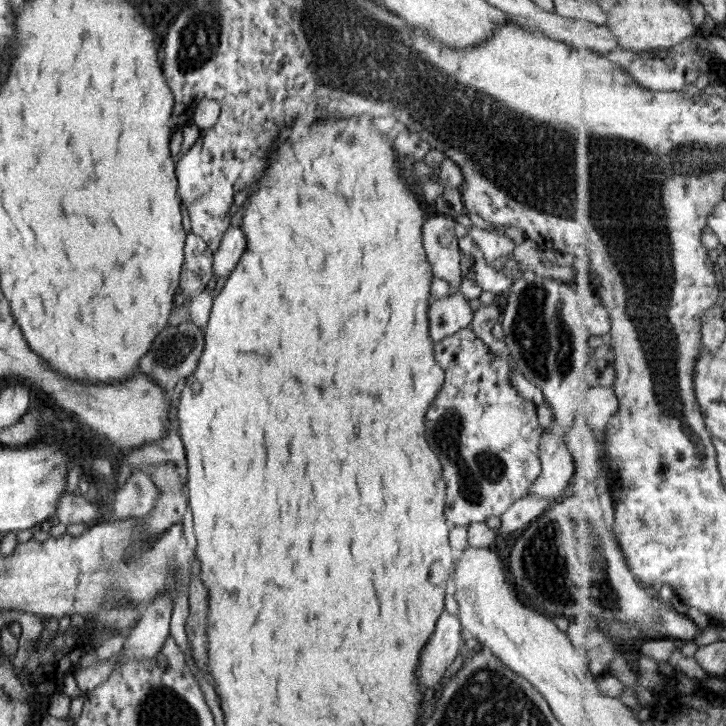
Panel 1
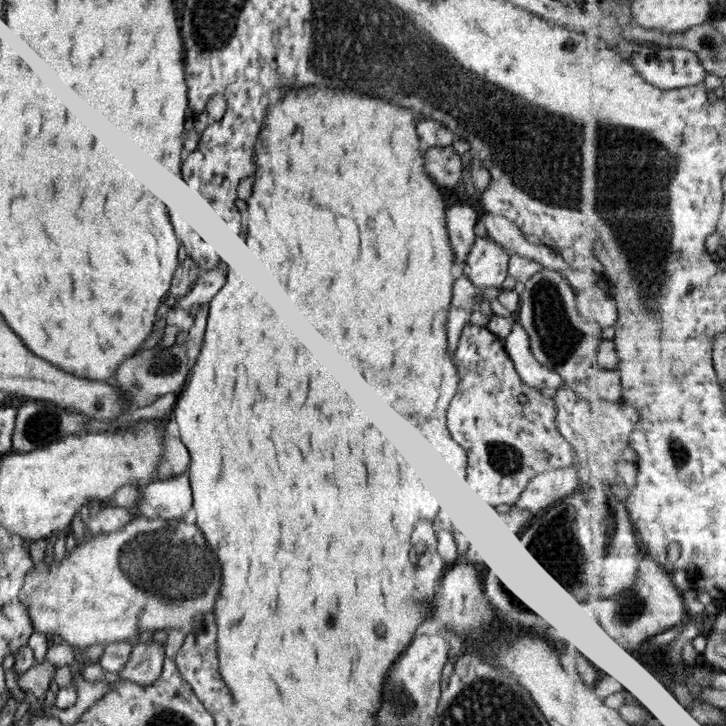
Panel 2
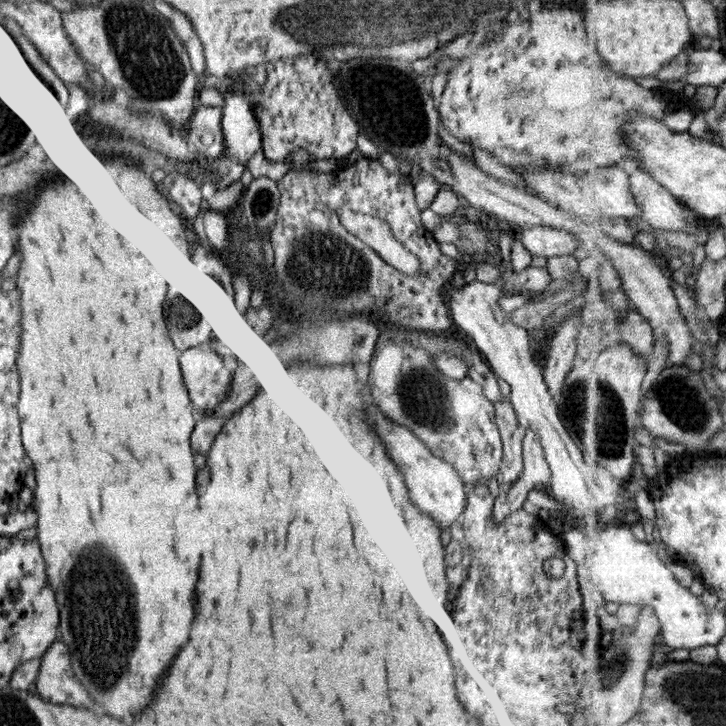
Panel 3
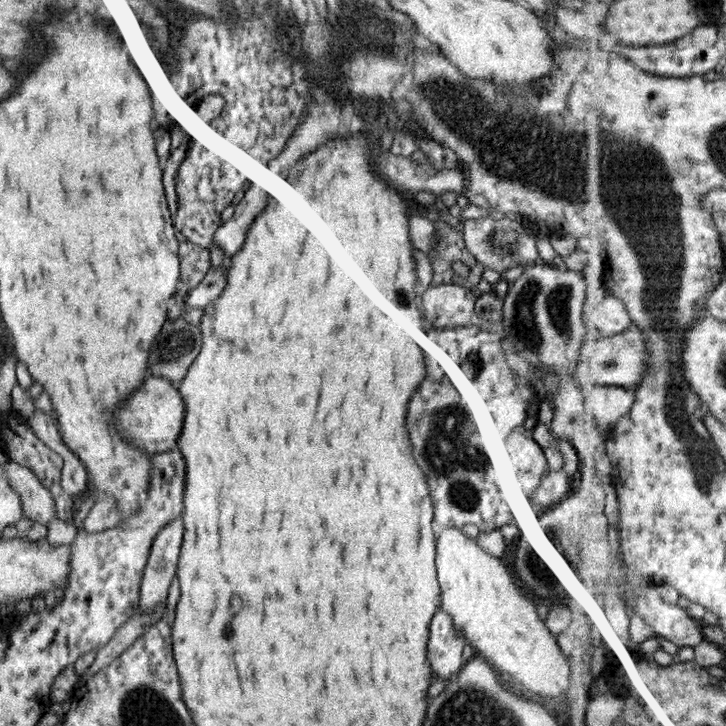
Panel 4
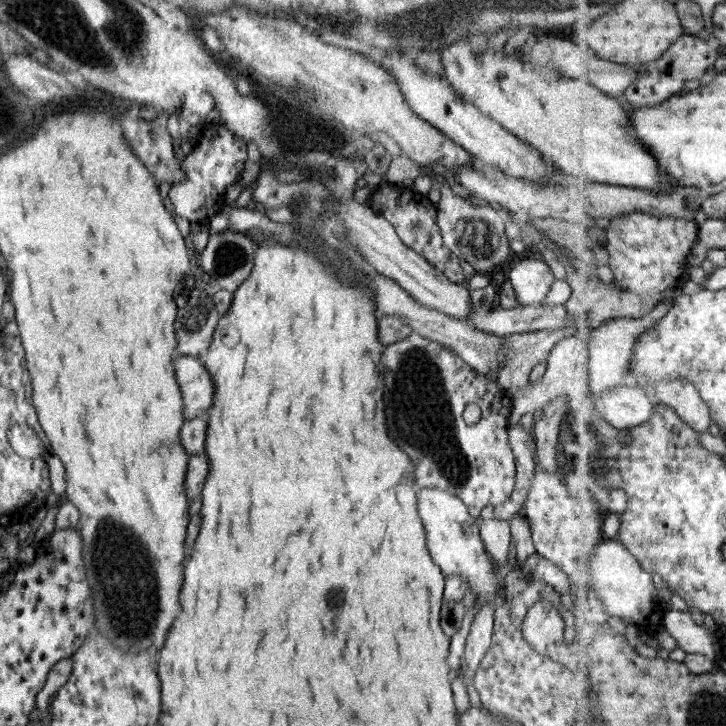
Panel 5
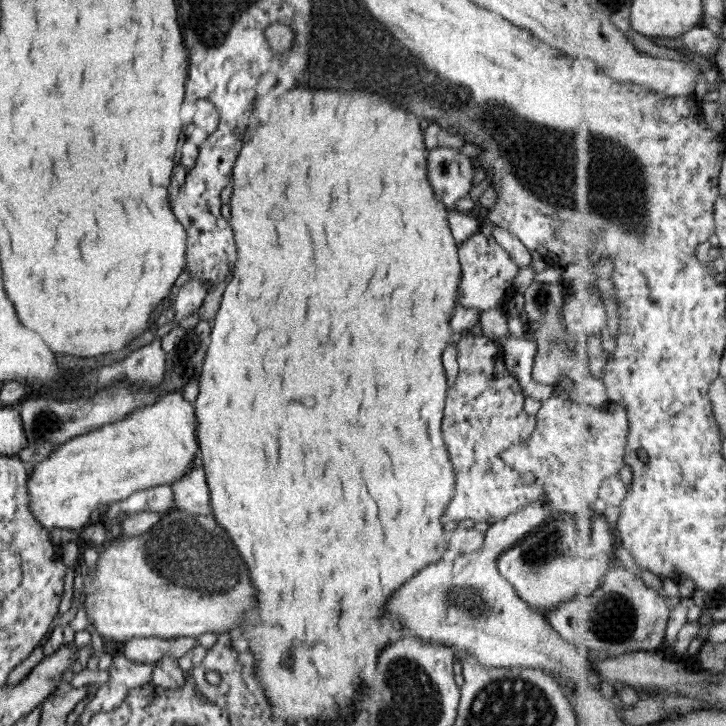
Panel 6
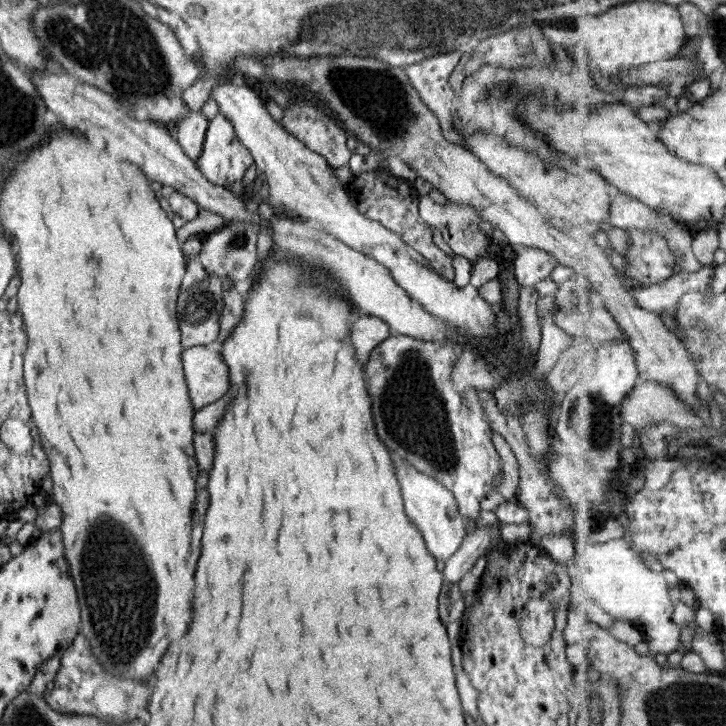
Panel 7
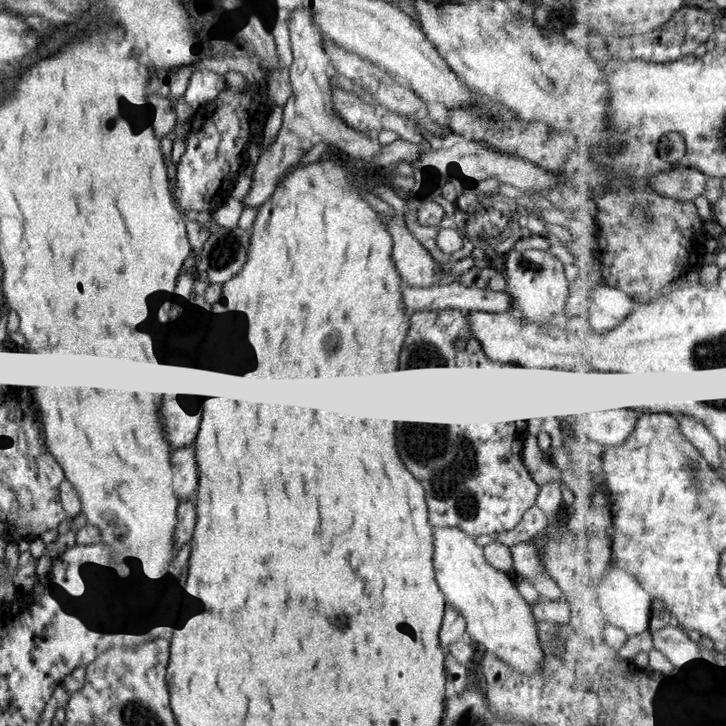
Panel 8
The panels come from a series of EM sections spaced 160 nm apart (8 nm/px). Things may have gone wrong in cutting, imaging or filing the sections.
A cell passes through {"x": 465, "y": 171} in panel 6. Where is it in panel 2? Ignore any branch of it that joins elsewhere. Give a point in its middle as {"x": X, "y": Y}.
{"x": 444, "y": 164}

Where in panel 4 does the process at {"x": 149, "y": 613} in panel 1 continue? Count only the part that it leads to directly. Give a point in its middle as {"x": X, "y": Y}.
{"x": 163, "y": 565}

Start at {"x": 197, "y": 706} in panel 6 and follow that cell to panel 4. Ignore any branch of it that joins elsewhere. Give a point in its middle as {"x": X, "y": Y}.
{"x": 131, "y": 717}

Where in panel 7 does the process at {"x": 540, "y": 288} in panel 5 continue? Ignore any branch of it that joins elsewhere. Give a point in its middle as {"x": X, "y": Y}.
{"x": 532, "y": 265}

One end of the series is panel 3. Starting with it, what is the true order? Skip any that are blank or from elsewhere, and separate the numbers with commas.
3, 7, 5, 8, 4, 1, 2, 6

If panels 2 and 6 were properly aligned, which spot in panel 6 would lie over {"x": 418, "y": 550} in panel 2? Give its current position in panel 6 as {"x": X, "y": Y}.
{"x": 429, "y": 540}

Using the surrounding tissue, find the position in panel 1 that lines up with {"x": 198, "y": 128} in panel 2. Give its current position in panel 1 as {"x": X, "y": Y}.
{"x": 189, "y": 137}

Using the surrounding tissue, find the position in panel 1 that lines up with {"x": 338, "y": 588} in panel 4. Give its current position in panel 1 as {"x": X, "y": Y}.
{"x": 345, "y": 582}

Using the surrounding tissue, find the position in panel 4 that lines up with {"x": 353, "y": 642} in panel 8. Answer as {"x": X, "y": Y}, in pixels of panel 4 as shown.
{"x": 346, "y": 629}

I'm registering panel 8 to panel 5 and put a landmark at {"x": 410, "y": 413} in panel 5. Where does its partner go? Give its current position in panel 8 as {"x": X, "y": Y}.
{"x": 410, "y": 437}

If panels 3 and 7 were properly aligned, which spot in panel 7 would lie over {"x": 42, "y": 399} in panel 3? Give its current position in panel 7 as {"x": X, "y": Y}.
{"x": 48, "y": 394}

